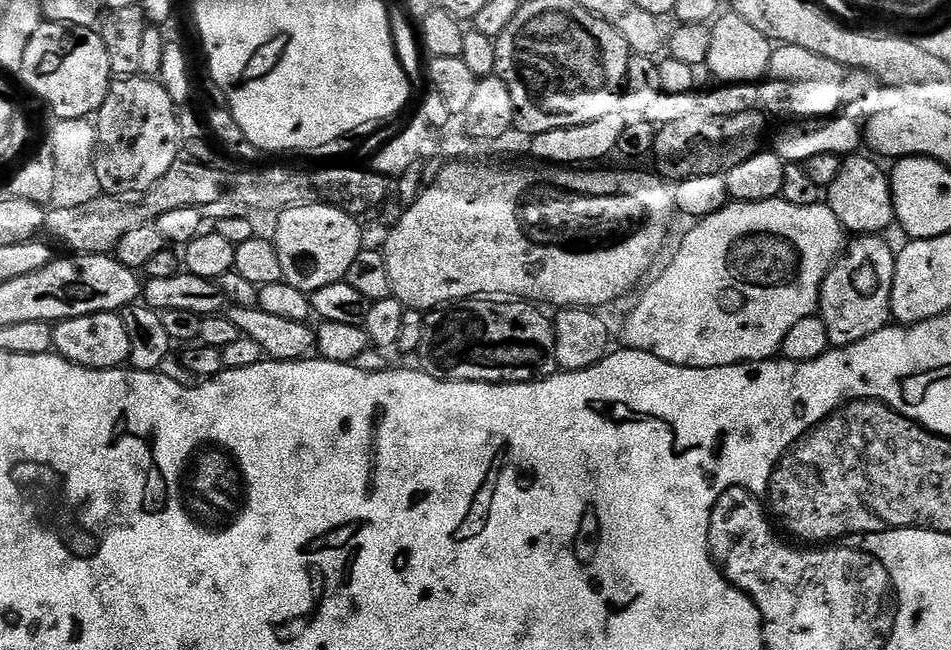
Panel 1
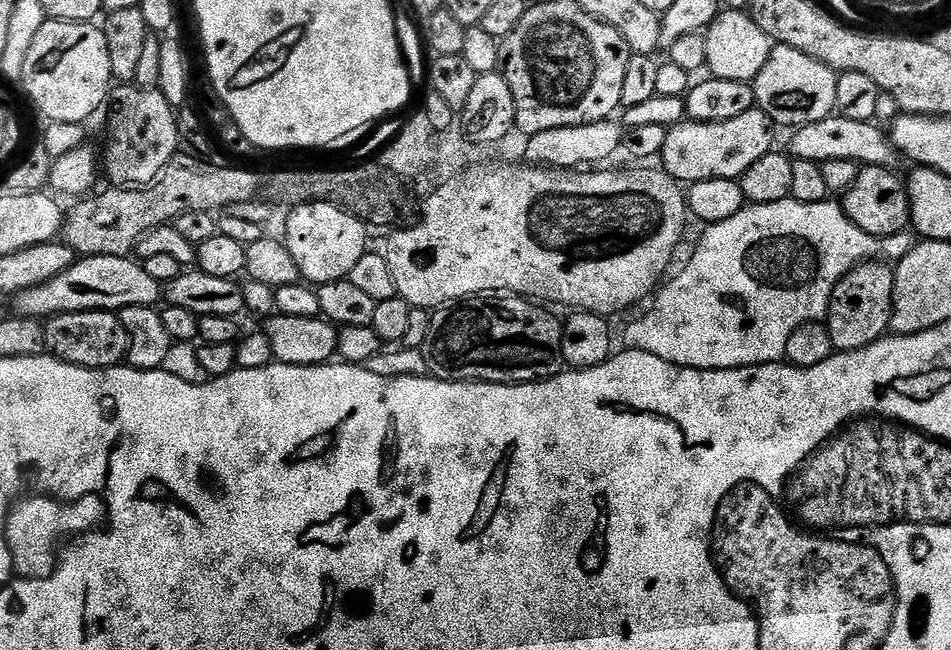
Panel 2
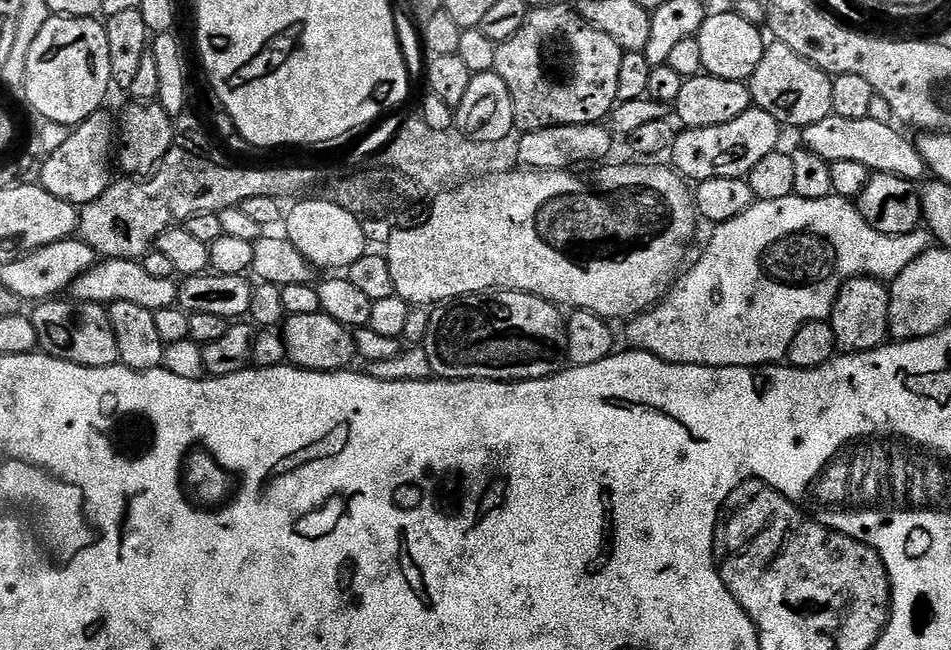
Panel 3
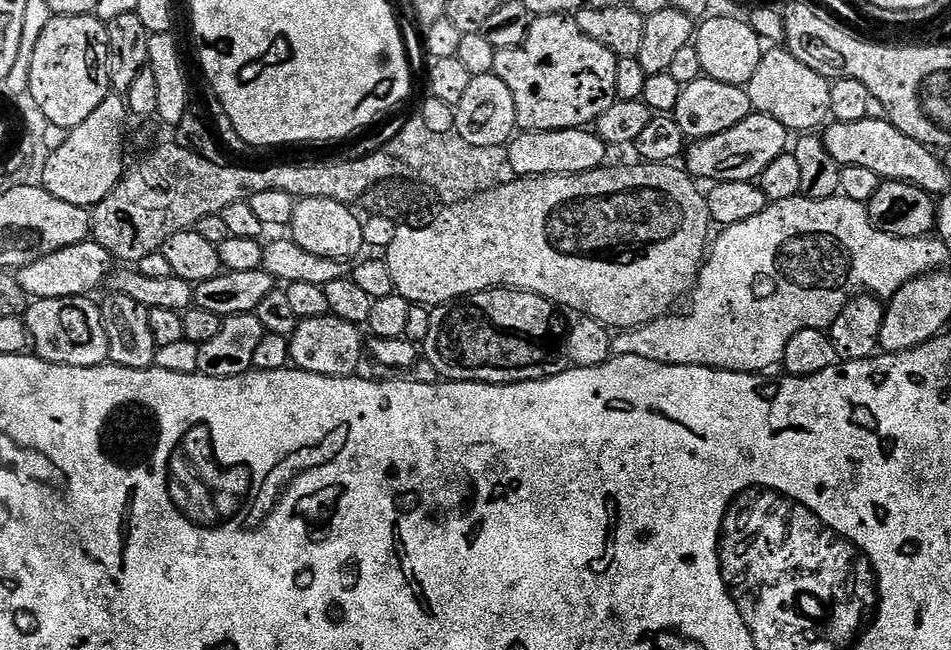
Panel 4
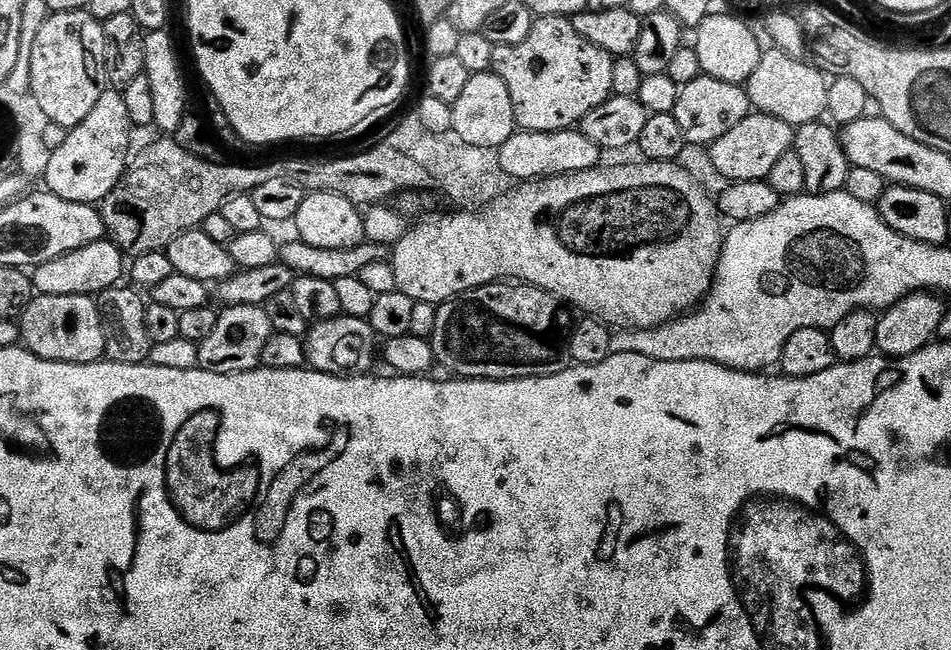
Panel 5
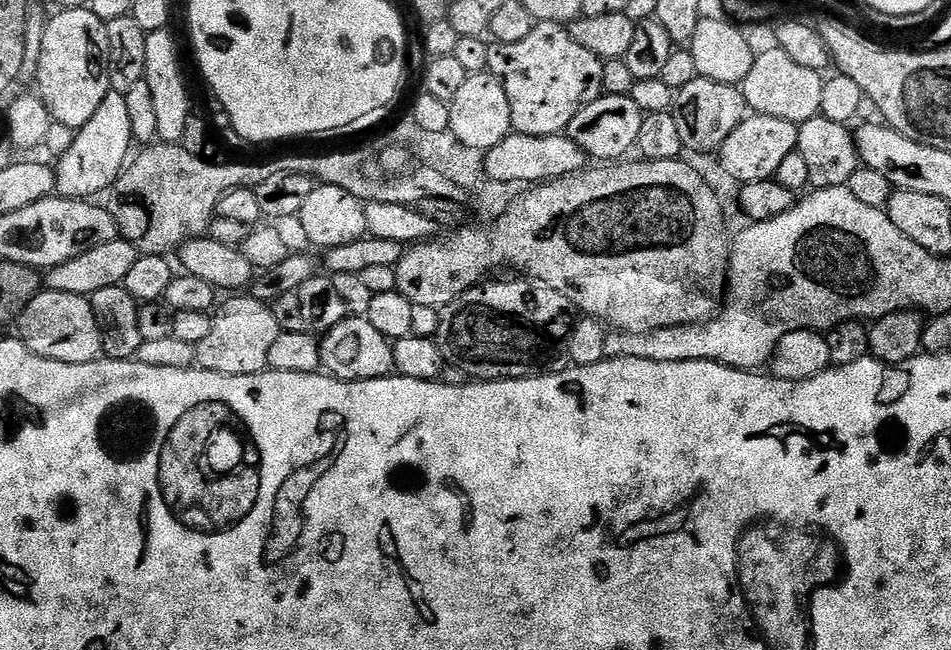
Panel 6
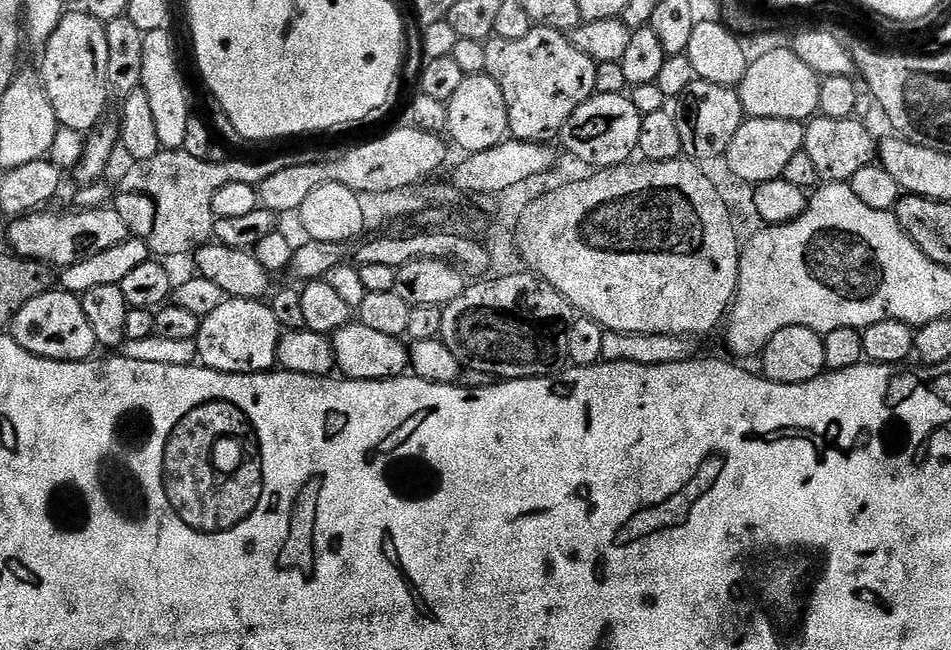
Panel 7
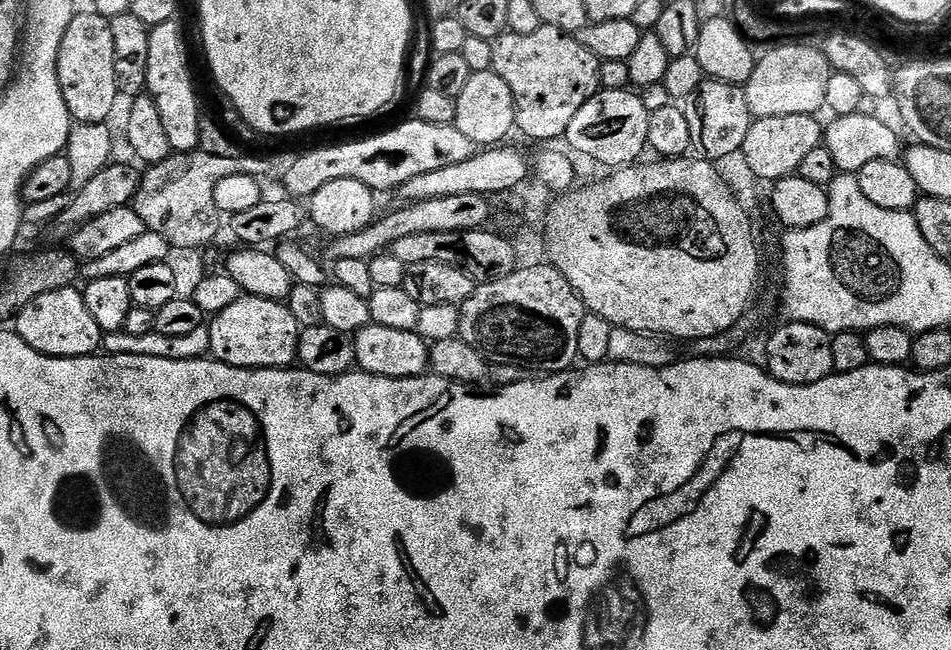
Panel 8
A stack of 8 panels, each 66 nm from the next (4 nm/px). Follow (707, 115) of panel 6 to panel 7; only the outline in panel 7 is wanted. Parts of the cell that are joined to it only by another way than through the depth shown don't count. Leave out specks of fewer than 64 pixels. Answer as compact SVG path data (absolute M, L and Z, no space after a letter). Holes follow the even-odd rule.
M697 78L690 82L690 86L686 86L679 104L678 121L683 151L697 162L716 160L719 156L721 159L727 153L730 142L734 142L734 134L738 134L746 119L739 91L726 84L715 84Z

